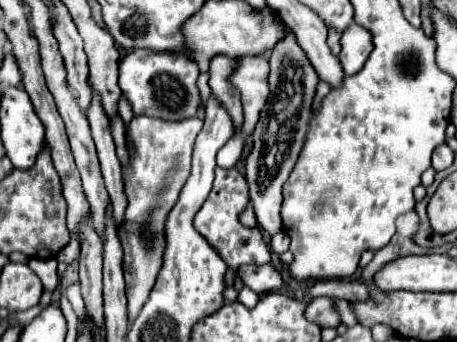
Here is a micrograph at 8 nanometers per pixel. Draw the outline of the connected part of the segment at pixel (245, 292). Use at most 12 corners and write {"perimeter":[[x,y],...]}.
{"perimeter":[[250,288],[238,292],[238,302],[246,308],[254,308],[258,294]]}

